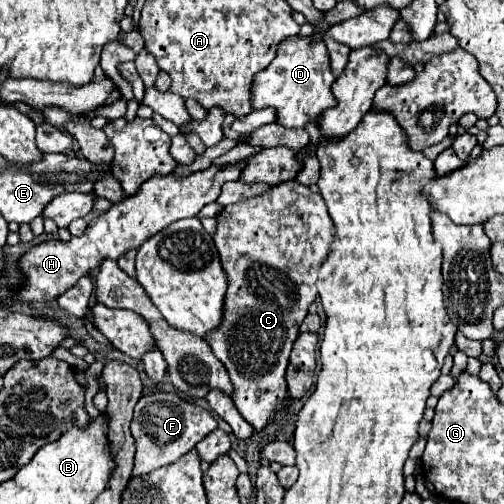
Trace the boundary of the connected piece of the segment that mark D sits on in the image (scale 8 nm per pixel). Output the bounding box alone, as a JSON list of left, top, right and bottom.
[253,36,335,128]

